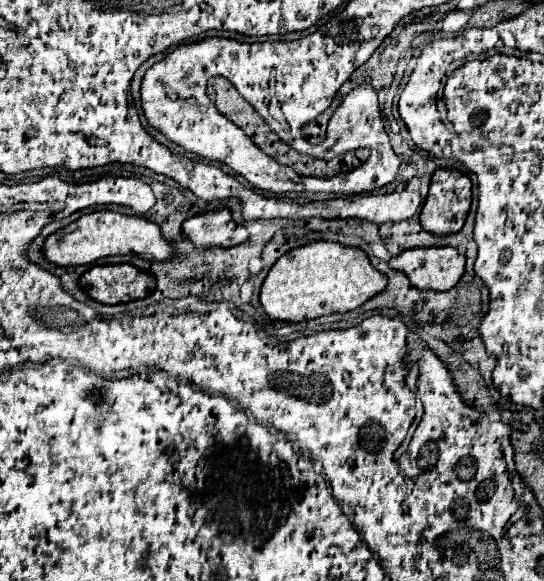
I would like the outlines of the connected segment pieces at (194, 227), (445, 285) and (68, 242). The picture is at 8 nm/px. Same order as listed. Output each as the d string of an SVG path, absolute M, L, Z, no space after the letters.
M224 209L190 217L182 223L182 237L196 247L228 247L236 223Z
M420 247L392 257L388 265L404 271L416 289L448 291L462 277L464 261L464 255L452 247Z
M94 211L46 237L42 247L44 259L58 267L76 267L110 255L136 255L144 261L164 261L172 257L170 243L162 237L158 225L144 217L128 217L112 211Z

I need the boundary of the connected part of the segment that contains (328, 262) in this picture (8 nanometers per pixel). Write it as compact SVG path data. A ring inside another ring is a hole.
M314 241L284 253L272 265L260 289L260 303L274 321L302 323L322 315L352 311L384 287L386 275L370 265L364 251L340 243Z

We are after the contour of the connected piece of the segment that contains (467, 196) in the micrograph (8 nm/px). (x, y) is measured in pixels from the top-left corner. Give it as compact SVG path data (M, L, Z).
M436 169L430 181L430 191L428 197L424 201L422 213L420 213L420 225L424 227L424 231L434 233L434 235L448 235L448 233L458 233L464 227L468 209L470 209L470 199L472 199L472 191L470 191L470 179L456 171L456 169Z

